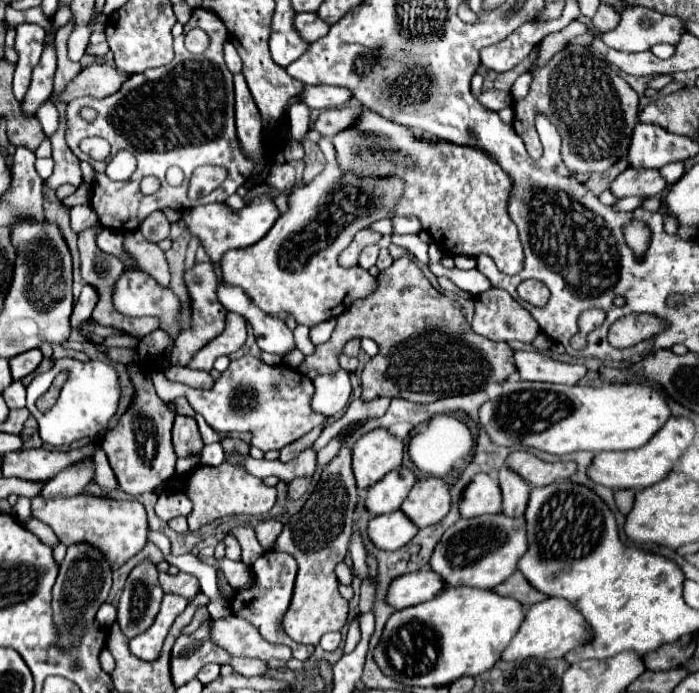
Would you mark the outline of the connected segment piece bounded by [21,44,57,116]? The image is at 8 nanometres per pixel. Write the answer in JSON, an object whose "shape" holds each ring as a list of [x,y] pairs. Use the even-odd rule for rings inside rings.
{"shape":[[[51,44],[51,46],[45,48],[45,52],[41,56],[41,62],[33,70],[33,78],[31,78],[27,96],[21,102],[23,114],[33,116],[39,110],[41,102],[47,100],[53,94],[53,74],[55,74],[55,68],[57,68],[57,58],[55,58],[55,50],[53,50],[53,44]]]}

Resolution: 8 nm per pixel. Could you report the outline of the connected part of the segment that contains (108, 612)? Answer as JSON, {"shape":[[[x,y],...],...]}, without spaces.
{"shape":[[[103,604],[101,608],[99,608],[99,612],[97,612],[97,622],[99,622],[99,626],[109,626],[113,620],[117,618],[117,608],[113,606],[113,604]]]}

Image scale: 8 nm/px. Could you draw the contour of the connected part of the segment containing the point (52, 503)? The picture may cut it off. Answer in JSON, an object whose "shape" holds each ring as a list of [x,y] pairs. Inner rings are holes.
{"shape":[[[77,494],[73,498],[51,498],[51,500],[43,500],[43,498],[35,496],[35,498],[31,498],[31,510],[37,520],[51,526],[51,530],[57,534],[57,538],[65,546],[85,542],[89,546],[99,548],[103,552],[103,556],[107,558],[111,570],[119,570],[147,542],[147,512],[145,512],[145,506],[135,500],[109,500],[109,498],[95,498],[95,496],[87,496],[87,494]]]}

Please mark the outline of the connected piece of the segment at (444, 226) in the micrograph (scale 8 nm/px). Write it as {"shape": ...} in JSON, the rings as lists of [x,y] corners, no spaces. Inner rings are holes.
{"shape":[[[361,112],[357,122],[333,138],[337,152],[337,164],[343,174],[359,178],[387,178],[397,176],[405,188],[395,204],[395,216],[415,216],[421,222],[421,230],[427,232],[437,248],[447,256],[479,256],[487,254],[495,260],[497,268],[505,274],[519,274],[525,266],[525,254],[519,240],[515,222],[509,218],[509,198],[513,190],[511,176],[499,166],[499,162],[477,146],[459,146],[449,140],[427,140],[419,138],[411,128],[403,128],[381,118],[375,112]]]}

